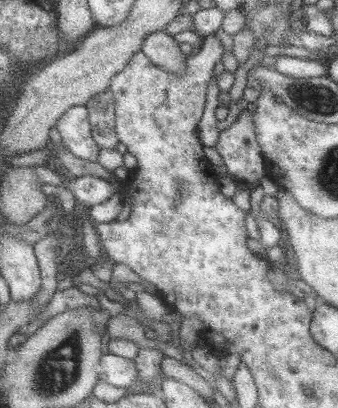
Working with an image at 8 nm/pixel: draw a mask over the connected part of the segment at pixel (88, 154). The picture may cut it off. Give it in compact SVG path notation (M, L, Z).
M72 106L56 122L56 128L62 138L62 144L76 157L97 161L100 148L93 138L88 119L88 110L84 106Z

